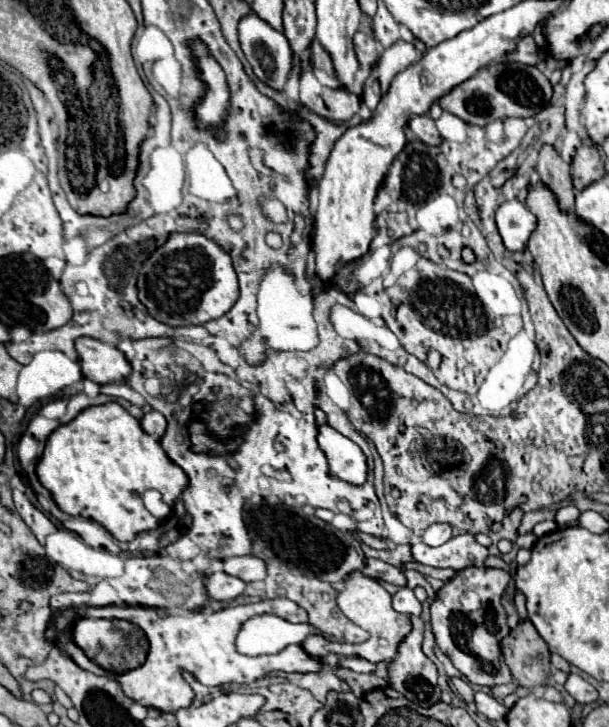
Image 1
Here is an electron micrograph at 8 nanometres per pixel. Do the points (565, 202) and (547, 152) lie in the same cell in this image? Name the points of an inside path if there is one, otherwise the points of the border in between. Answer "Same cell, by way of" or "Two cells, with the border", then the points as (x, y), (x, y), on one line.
Same cell, by way of (556, 177)

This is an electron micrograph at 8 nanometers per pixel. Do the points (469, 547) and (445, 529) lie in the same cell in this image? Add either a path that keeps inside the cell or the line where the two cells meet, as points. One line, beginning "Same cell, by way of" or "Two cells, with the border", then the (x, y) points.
Two cells, with the border (420, 539), (423, 542), (425, 542), (427, 546), (437, 547), (441, 546), (441, 544), (445, 544), (445, 542), (448, 542), (452, 538), (452, 536)

